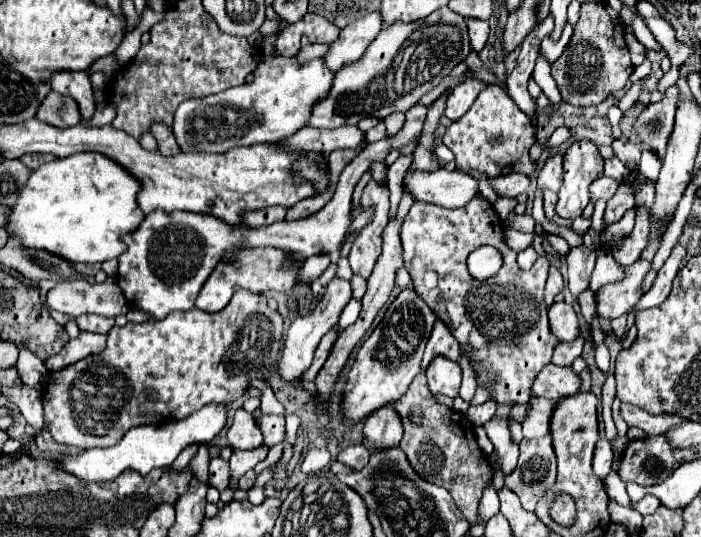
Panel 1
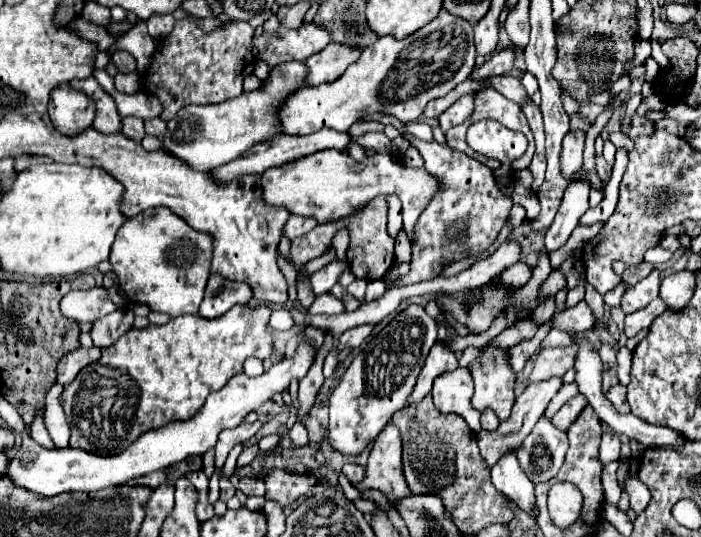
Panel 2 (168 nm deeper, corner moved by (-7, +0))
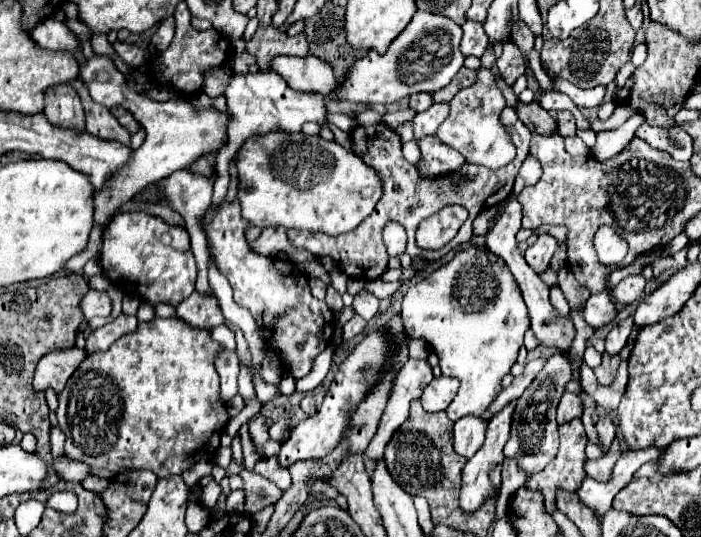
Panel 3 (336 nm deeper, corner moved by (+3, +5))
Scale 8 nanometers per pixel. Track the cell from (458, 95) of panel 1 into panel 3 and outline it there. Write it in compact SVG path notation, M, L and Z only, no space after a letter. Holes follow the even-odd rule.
M446 102L432 104L426 112L418 112L414 116L414 138L436 134L438 126L442 124L442 120L446 120L448 112L450 112L450 104Z

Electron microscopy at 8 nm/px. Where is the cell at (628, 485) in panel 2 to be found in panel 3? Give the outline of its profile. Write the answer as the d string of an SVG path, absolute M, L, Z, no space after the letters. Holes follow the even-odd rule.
M614 442L612 448L598 460L588 460L586 462L586 474L600 480L600 482L608 482L612 478L612 470L614 470L614 464L618 462L618 458L622 456L622 450L620 450L620 444Z

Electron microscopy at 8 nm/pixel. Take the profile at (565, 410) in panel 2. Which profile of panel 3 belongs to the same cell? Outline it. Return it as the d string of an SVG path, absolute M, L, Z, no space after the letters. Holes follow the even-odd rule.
M564 392L560 404L558 404L558 424L570 422L574 418L582 416L582 404L578 404L578 396Z

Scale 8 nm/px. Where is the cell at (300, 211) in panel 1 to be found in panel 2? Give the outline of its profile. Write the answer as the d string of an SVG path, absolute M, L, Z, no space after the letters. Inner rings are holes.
M292 215L292 217L286 221L286 225L284 225L284 235L286 235L288 239L296 239L296 237L306 235L308 231L312 231L314 225L316 225L316 221L308 219L308 217L296 217L296 215Z

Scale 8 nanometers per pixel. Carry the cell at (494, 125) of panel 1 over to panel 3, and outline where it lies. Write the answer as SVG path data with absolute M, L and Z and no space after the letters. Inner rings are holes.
M480 68L474 86L460 90L450 100L450 116L440 124L436 136L450 148L458 150L470 164L480 164L492 170L502 168L516 158L512 136L500 120L502 108L506 108L506 100L494 82L494 74L486 68Z

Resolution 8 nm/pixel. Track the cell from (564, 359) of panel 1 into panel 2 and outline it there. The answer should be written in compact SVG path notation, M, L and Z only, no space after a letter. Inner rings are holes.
M576 345L542 349L536 357L536 363L528 381L536 383L536 381L550 379L550 377L562 377L568 369L572 369L574 357L576 357Z

